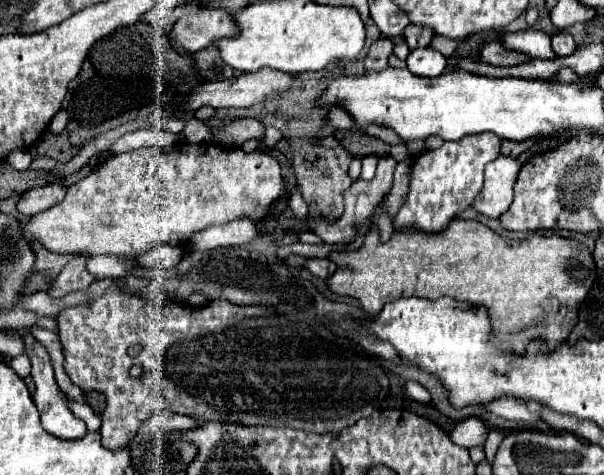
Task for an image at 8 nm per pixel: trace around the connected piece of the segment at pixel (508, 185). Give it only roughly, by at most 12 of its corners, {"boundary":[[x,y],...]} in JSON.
{"boundary":[[498,156],[484,170],[472,208],[500,218],[514,198],[520,164]]}

